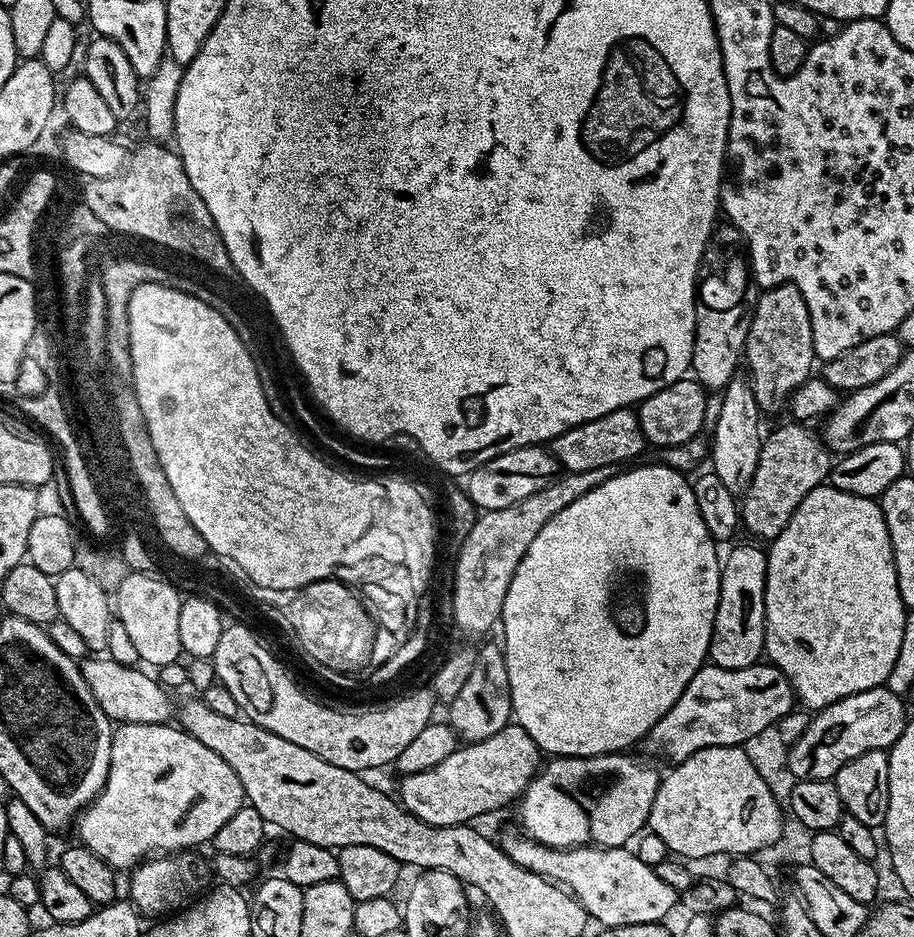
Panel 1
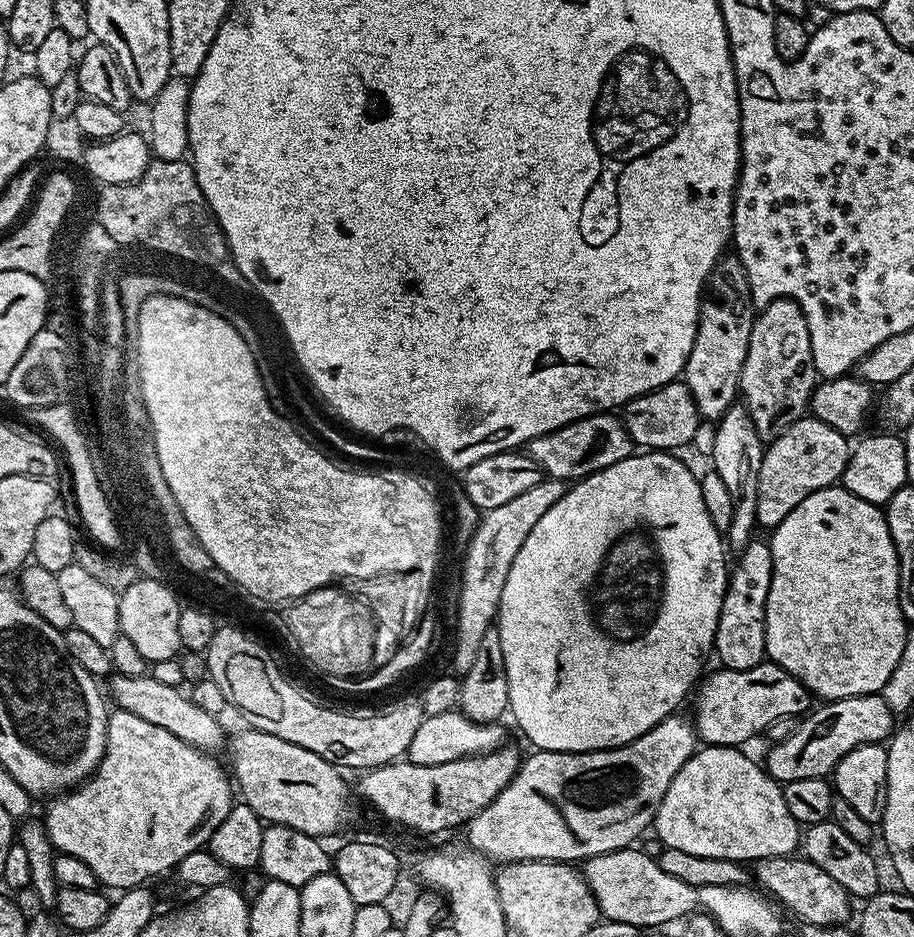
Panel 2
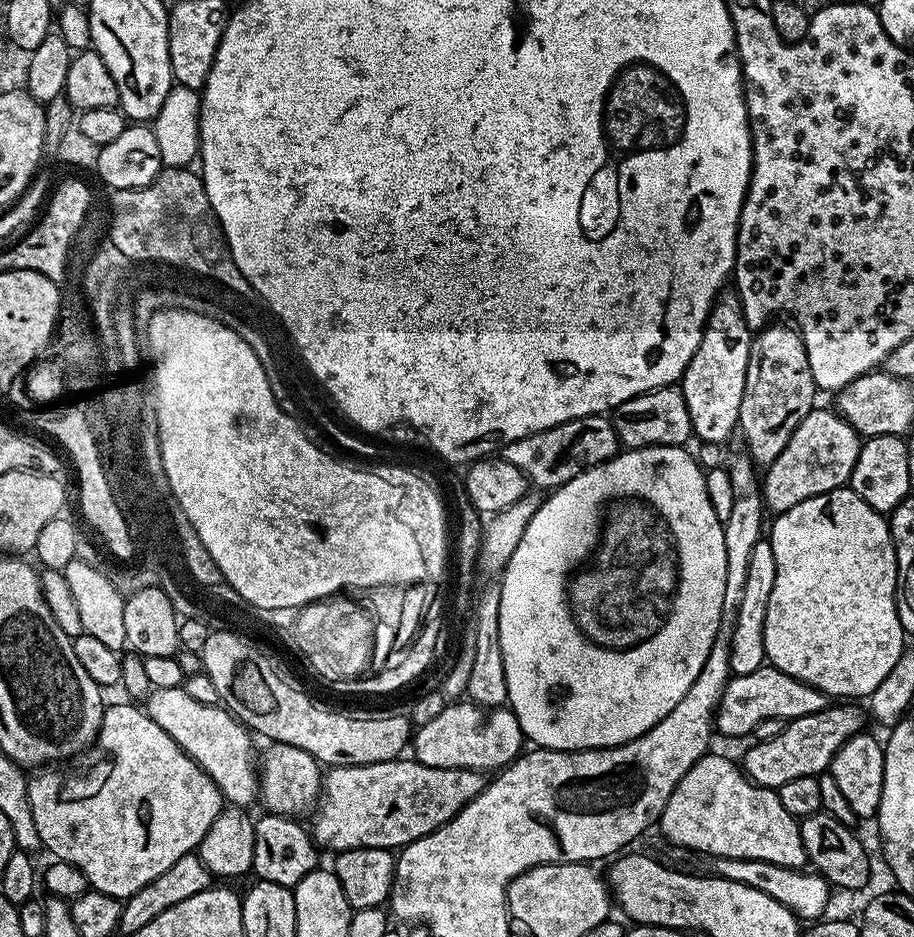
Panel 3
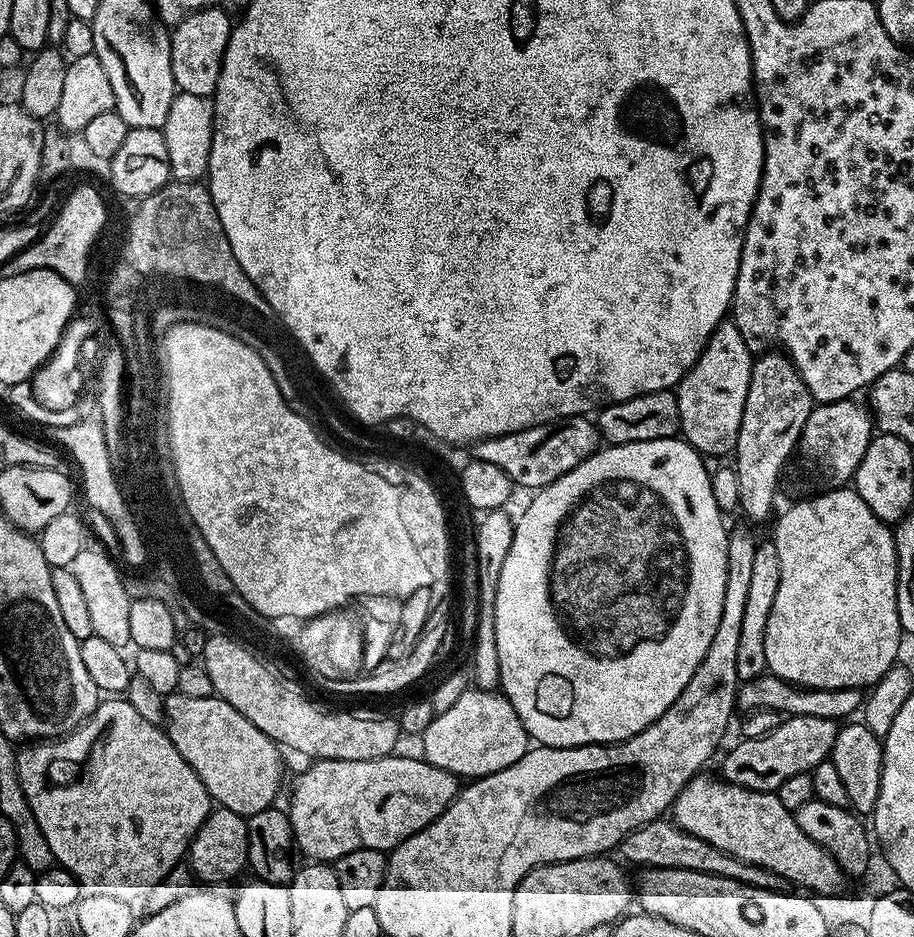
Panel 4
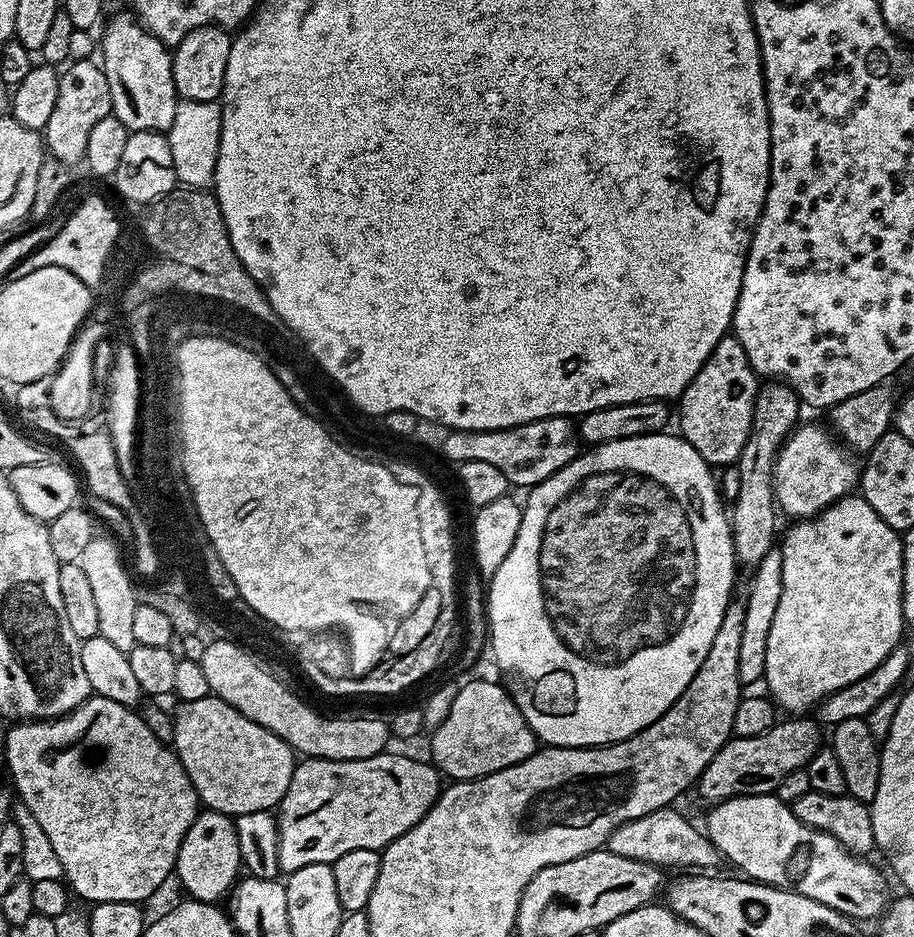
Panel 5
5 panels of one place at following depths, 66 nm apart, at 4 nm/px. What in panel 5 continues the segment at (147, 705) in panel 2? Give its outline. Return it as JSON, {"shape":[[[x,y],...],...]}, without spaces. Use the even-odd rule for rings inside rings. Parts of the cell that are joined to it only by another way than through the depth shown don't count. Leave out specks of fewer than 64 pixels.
{"shape":[[[216,696],[183,702],[174,712],[172,744],[205,809],[238,817],[275,809],[290,786],[297,753],[278,734],[250,722]]]}

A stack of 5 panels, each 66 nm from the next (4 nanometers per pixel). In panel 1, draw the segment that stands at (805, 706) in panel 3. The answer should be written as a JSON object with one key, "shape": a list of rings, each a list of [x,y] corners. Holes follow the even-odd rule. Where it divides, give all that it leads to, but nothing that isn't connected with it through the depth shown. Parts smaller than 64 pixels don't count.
{"shape":[[[708,662],[697,670],[694,678],[690,678],[686,690],[682,690],[674,706],[670,706],[668,713],[648,731],[642,744],[650,751],[672,760],[673,765],[678,765],[690,759],[698,750],[743,746],[762,730],[777,725],[785,715],[793,711],[797,700],[786,674],[782,674],[782,670],[771,662],[757,662],[745,668],[719,668],[717,664]]]}

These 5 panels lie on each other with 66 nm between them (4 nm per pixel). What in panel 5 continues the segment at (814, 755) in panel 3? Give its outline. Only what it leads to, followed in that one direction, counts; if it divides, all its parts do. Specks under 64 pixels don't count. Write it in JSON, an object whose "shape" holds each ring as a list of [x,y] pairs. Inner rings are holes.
{"shape":[[[812,718],[784,719],[788,720],[781,719],[756,737],[736,736],[727,740],[722,750],[714,754],[710,766],[706,766],[700,775],[694,792],[708,800],[709,805],[719,804],[721,800],[735,796],[766,796],[775,793],[778,782],[782,782],[790,770],[807,768],[810,758],[814,758],[814,754],[822,747],[821,729]]]}

